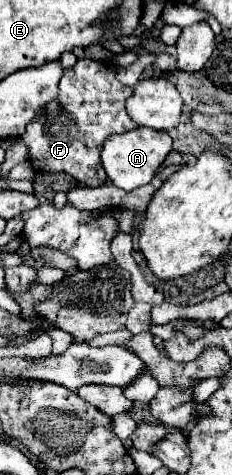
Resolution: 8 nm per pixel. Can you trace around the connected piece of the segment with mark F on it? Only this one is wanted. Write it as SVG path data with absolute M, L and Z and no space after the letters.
M82 58L74 68L64 70L58 98L28 124L26 134L22 136L34 170L66 172L86 186L100 186L106 180L106 172L100 162L102 142L110 134L122 134L136 128L126 112L126 100L132 92L132 88L122 86L116 80L114 66L106 62Z

